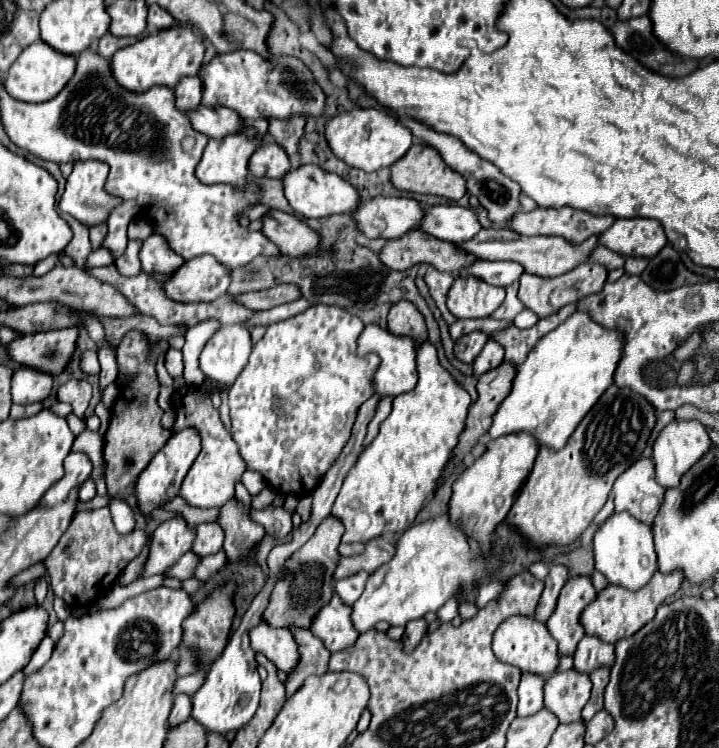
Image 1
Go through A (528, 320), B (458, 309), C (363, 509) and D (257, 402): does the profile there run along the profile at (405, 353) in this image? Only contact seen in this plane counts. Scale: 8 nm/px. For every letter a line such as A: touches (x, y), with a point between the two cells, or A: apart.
A: apart
B: apart
C: touches (417, 375)
D: touches (366, 354)

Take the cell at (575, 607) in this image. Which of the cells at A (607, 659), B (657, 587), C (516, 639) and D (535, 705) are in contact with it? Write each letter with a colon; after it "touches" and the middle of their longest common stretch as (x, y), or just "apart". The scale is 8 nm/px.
A: touches (577, 643)
B: touches (582, 611)
C: touches (553, 638)
D: apart

